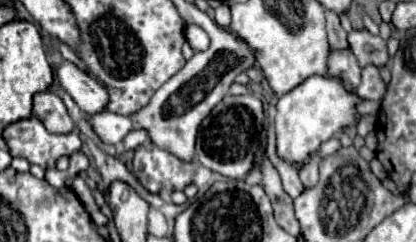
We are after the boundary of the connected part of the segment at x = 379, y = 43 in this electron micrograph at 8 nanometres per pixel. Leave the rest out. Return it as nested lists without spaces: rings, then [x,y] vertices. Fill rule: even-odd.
[[[351,30],[349,32],[349,46],[361,66],[375,64],[381,68],[383,64],[389,62],[387,42],[381,36],[369,34],[367,30]]]

